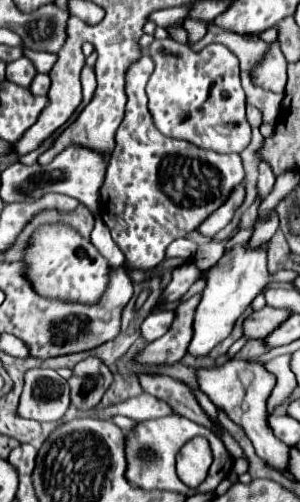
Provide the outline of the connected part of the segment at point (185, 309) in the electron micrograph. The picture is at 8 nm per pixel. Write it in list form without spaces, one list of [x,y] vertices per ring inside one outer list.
[[[200,293],[190,297],[188,301],[184,301],[176,309],[176,323],[172,325],[168,335],[160,337],[158,341],[152,341],[136,357],[140,363],[152,363],[152,365],[176,363],[184,357],[188,343],[192,339],[192,317],[194,317],[194,311],[196,311],[196,301],[200,303]]]

